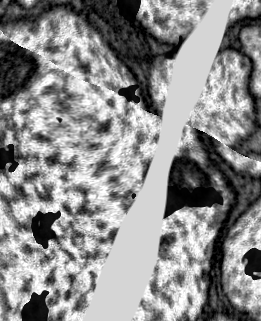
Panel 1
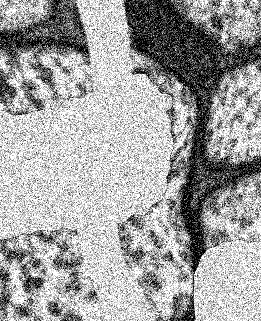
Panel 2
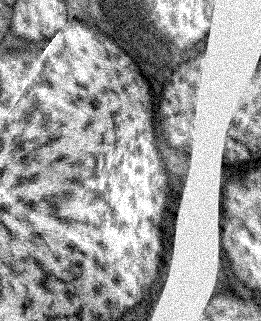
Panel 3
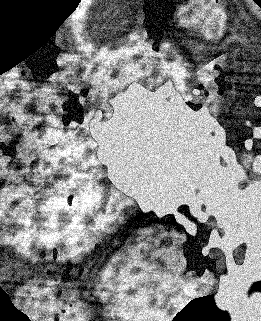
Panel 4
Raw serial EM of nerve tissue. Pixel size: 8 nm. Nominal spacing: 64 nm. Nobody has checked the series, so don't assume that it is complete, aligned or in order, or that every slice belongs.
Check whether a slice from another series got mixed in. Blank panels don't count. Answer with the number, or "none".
none

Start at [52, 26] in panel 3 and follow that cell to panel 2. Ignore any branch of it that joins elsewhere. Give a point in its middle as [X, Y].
[13, 7]

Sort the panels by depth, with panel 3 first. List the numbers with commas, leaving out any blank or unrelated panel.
3, 2, 4, 1

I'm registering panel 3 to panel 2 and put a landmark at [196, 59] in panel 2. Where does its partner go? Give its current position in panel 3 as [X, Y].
[157, 54]

